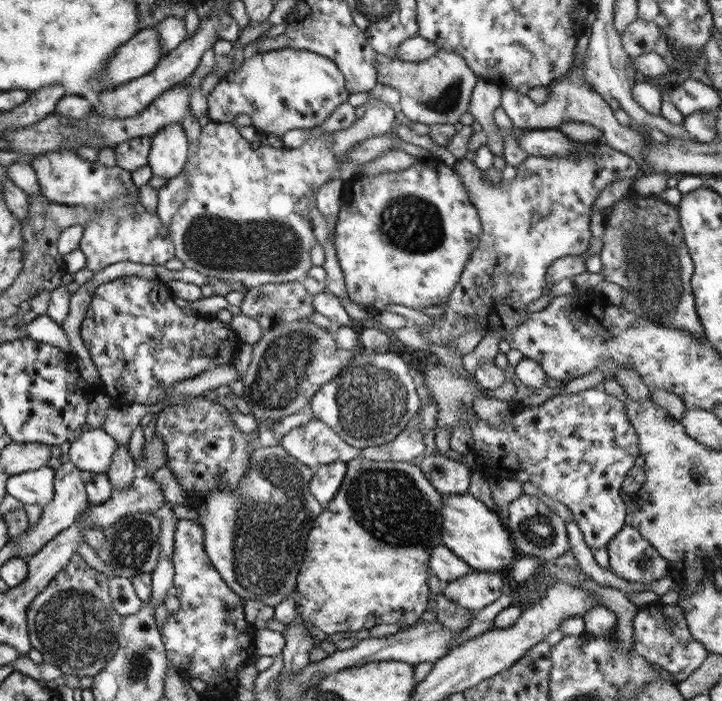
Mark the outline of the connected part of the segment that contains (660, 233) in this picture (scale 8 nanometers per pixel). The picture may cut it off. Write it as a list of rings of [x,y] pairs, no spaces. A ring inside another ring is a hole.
[[[630,191],[606,210],[602,247],[598,254],[602,262],[599,273],[606,282],[626,291],[626,298],[619,306],[655,324],[691,333],[701,342],[706,340],[695,313],[690,286],[692,260],[682,239],[677,207],[657,195],[645,196]]]

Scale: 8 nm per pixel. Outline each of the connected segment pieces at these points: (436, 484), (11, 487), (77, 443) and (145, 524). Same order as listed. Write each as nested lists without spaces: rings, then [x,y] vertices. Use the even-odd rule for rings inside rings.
[[[435,453],[416,461],[430,485],[441,495],[467,493],[471,470],[458,461],[458,457]]]
[[[47,466],[7,477],[5,492],[21,504],[38,504],[41,508],[53,496],[54,469]]]
[[[84,428],[69,440],[67,460],[80,471],[106,472],[118,444],[101,428]]]
[[[153,511],[132,512],[122,516],[111,526],[102,529],[103,544],[95,550],[95,555],[115,576],[131,578],[141,573],[150,573],[157,563],[159,529],[160,519]]]

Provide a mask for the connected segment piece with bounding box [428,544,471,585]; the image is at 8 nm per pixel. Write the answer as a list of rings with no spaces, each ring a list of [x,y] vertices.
[[[442,544],[430,550],[428,568],[443,585],[465,576],[471,570],[465,562]]]

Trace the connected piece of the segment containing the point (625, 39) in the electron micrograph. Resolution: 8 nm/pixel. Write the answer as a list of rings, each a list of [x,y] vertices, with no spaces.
[[[636,18],[620,34],[621,46],[629,57],[651,52],[653,44],[659,40],[659,34],[662,32],[653,21]]]

